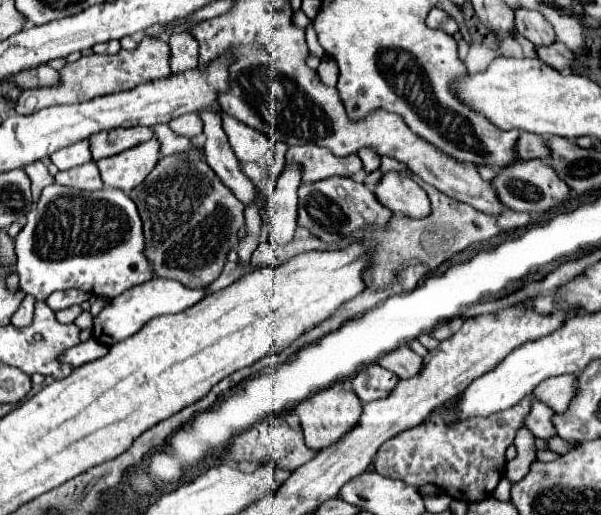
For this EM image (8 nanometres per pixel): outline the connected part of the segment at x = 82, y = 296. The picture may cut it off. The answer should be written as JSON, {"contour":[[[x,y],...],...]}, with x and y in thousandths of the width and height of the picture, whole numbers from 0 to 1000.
{"contour":[[[105,563],[105,567],[88,567],[75,586],[82,590],[82,598],[111,598],[111,594],[148,583],[148,575],[151,571],[145,571],[138,563]]]}

